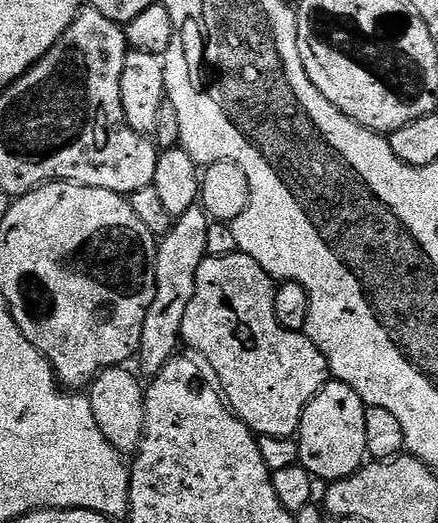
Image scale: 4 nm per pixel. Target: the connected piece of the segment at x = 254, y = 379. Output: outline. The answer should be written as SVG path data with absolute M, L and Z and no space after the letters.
M241 254L207 256L196 274L196 294L192 294L192 302L188 302L188 314L184 314L181 343L187 349L199 352L204 358L208 358L212 370L216 370L218 375L217 385L226 403L229 404L231 412L240 417L250 427L251 432L258 436L294 436L298 431L302 421L302 412L308 406L308 402L326 385L326 381L330 376L330 367L324 358L324 354L320 354L318 347L307 336L301 332L293 332L284 326L280 326L280 322L276 318L276 306L274 305L275 291L275 281L251 256Z

